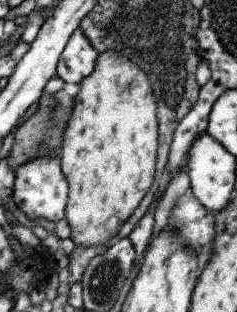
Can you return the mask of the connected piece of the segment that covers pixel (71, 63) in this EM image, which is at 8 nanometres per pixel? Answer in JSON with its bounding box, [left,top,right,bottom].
[55,26,97,86]

